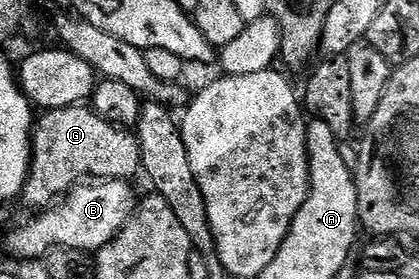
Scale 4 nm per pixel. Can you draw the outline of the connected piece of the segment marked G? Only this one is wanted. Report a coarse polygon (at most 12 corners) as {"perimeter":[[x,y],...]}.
{"perimeter":[[85,104],[34,127],[20,201],[41,211],[83,179],[139,176],[131,130]]}

